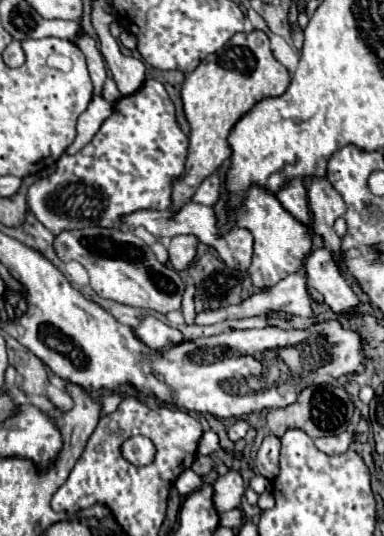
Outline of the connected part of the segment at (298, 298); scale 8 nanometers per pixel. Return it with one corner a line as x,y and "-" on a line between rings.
292,273
284,277
276,287
258,291
250,295
240,305
222,307
218,311
204,311
196,315
196,325
212,325
224,321
230,315
236,317
254,317
268,315
276,311
288,311
300,317
312,317
312,305
308,295
308,277
306,273

